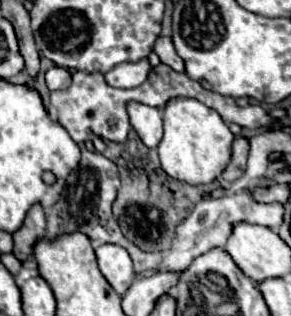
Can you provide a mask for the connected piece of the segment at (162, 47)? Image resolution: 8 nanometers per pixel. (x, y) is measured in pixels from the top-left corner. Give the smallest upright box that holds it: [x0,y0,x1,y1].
[154,37,184,71]

